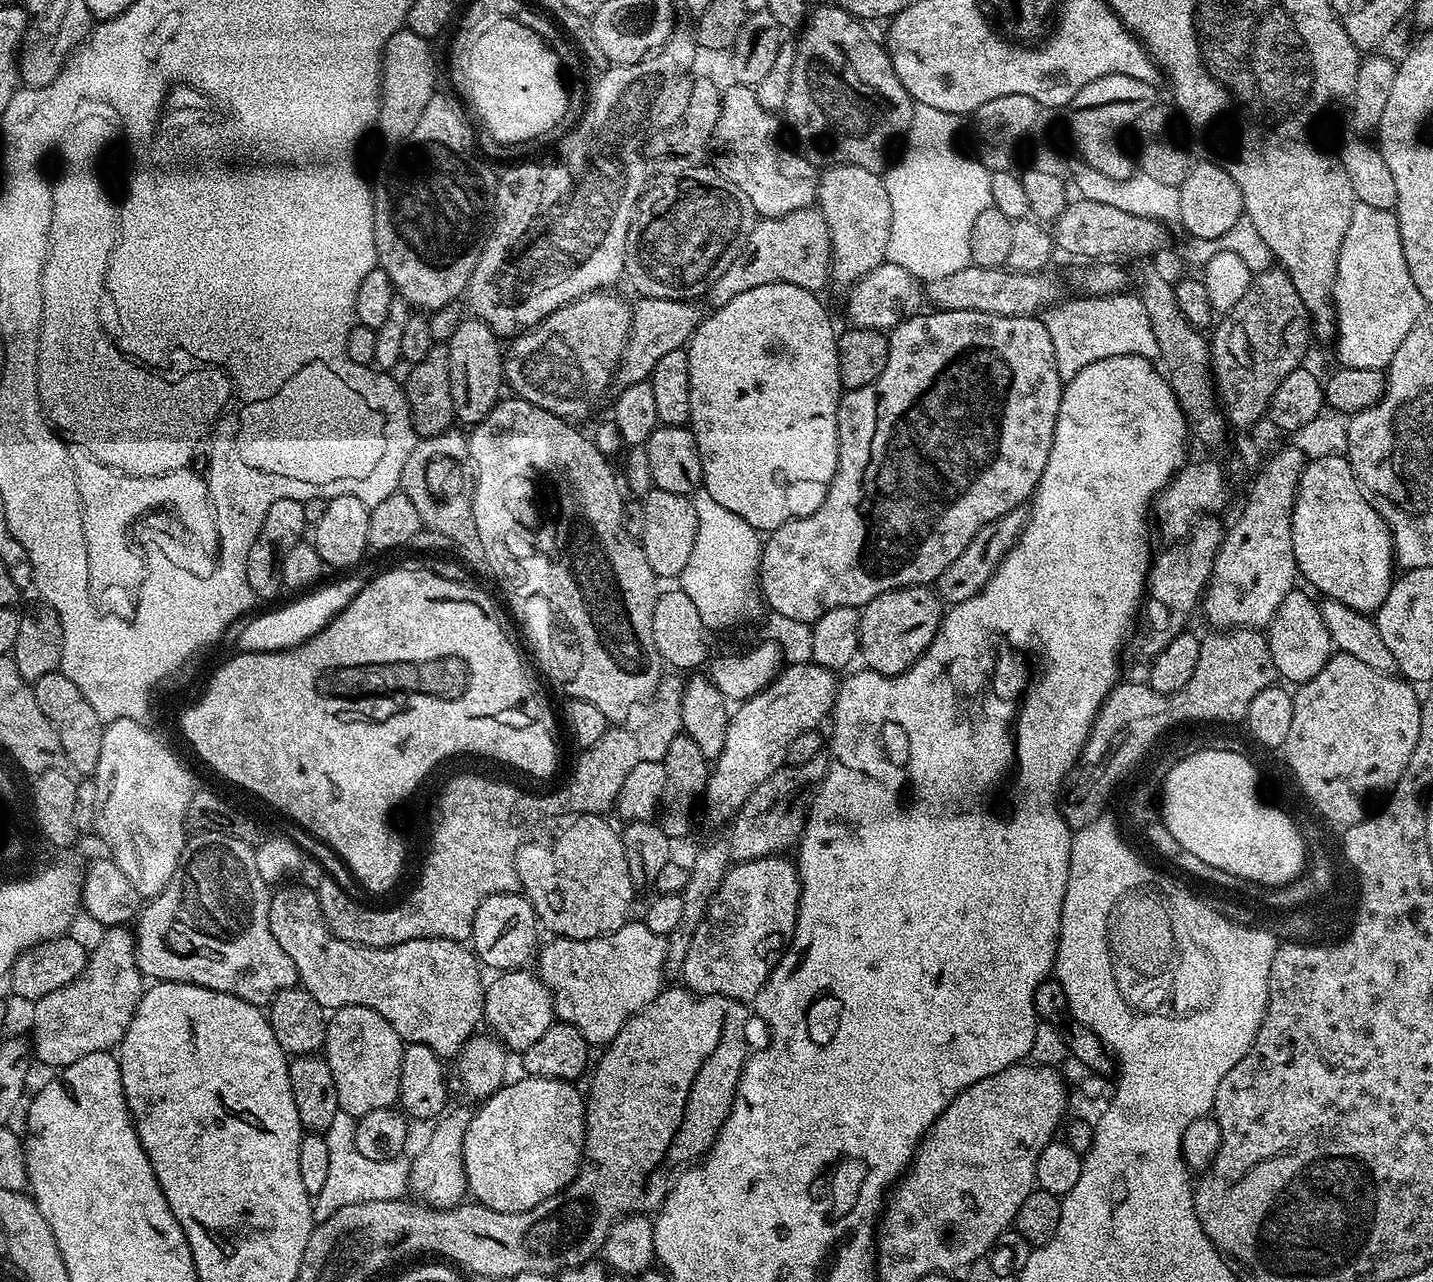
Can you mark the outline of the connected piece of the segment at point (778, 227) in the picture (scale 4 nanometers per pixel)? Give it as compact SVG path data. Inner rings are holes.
M815 207L794 210L790 214L782 214L771 218L757 219L750 230L750 238L746 246L726 266L726 274L712 283L706 293L706 300L712 303L713 309L726 306L730 298L738 298L738 294L746 294L746 290L754 290L754 286L802 286L807 292L823 293L824 283L827 285L832 270L832 239L826 226L826 218Z

